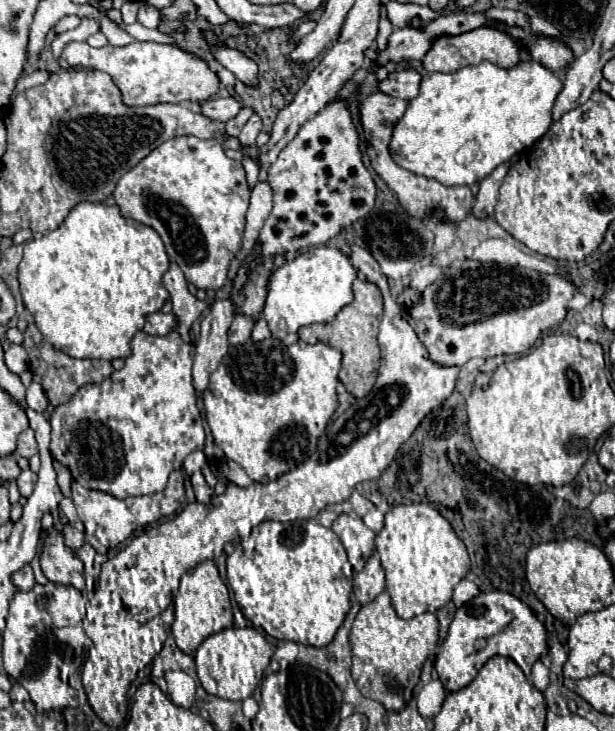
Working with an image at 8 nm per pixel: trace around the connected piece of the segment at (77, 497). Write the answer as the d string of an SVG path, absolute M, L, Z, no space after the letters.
M174 470L169 475L168 487L164 493L154 493L154 495L142 495L142 497L128 497L128 499L114 499L108 493L100 491L90 491L84 489L82 485L72 483L72 501L76 505L78 517L86 527L88 543L102 555L106 555L110 549L118 547L122 541L134 535L134 531L162 519L168 515L174 515L176 509L184 502L183 474L181 470Z

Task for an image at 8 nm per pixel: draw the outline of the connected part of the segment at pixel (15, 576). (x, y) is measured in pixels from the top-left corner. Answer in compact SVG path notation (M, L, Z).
M24 565L20 571L12 573L12 583L14 583L14 587L16 587L18 591L30 591L30 589L36 585L32 567L30 567L30 565Z

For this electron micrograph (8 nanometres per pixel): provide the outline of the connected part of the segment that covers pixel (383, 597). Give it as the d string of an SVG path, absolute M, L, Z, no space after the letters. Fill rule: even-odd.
M382 591L374 601L362 605L362 609L358 611L354 625L350 629L350 645L352 645L352 679L360 689L360 693L368 699L382 703L388 711L398 713L412 699L412 691L420 681L422 665L438 645L438 619L434 613L422 613L412 619L400 619L392 607L390 595Z

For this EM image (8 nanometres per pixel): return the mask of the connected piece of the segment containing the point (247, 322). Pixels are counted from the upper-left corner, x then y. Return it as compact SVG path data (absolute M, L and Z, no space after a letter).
M236 315L232 325L230 325L230 331L228 331L228 341L232 347L238 347L242 345L244 341L250 339L250 333L252 333L252 327L254 327L254 321L250 317L240 317Z

